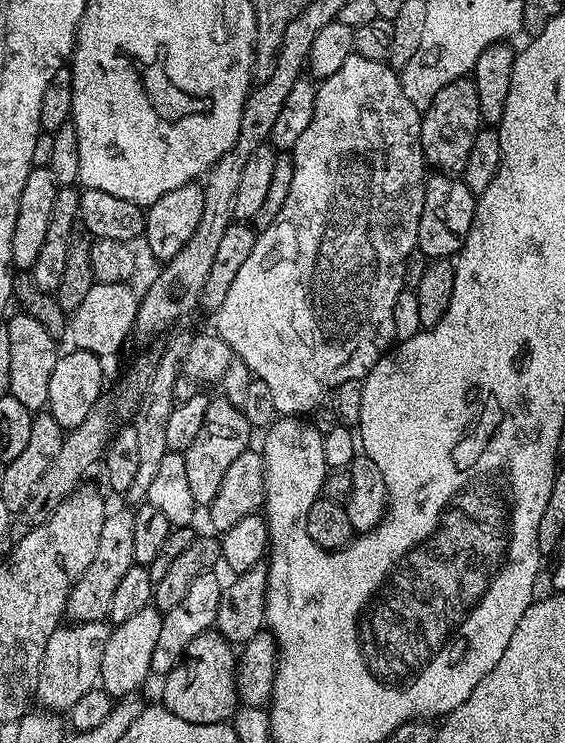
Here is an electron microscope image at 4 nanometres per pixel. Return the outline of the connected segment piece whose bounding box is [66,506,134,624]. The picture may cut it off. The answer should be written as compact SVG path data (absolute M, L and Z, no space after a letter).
M123 506L117 512L109 511L102 522L102 534L98 534L98 554L94 554L94 562L86 566L86 570L74 582L68 595L66 616L69 621L81 624L95 620L108 620L110 601L114 598L114 590L118 582L126 575L126 570L134 563L134 511Z

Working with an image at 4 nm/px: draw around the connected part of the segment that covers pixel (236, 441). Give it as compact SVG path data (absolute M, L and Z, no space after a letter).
M223 398L209 399L206 406L206 422L202 422L198 438L194 438L194 443L183 453L190 491L197 506L207 506L214 502L214 494L218 494L218 486L222 486L226 469L234 463L238 454L249 451L248 439L252 434L253 426L248 423L245 413L237 405Z

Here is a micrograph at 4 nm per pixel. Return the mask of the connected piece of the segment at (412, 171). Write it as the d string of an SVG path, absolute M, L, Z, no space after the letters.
M353 54L346 58L346 62L342 62L342 66L338 66L335 74L325 76L319 81L314 102L314 118L310 118L310 126L306 126L302 138L298 138L296 145L290 149L294 162L290 194L286 194L286 202L282 202L278 218L274 218L274 222L270 222L270 226L263 228L257 235L249 258L239 267L226 298L214 312L215 335L223 338L226 346L230 346L233 357L242 361L253 377L266 382L275 411L280 416L300 418L313 413L325 397L338 386L342 386L342 382L363 381L381 356L393 347L396 340L394 302L398 302L398 294L405 291L404 264L408 261L408 255L417 251L418 222L422 218L426 161L420 141L421 117L422 113L416 109L414 102L406 98L397 69L385 61L371 60Z

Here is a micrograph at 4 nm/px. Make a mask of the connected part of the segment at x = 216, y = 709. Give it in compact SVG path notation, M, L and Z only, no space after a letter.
M209 630L198 634L174 670L163 677L162 703L178 718L195 724L222 724L231 721L238 709L236 694L236 662L238 652L221 632Z

